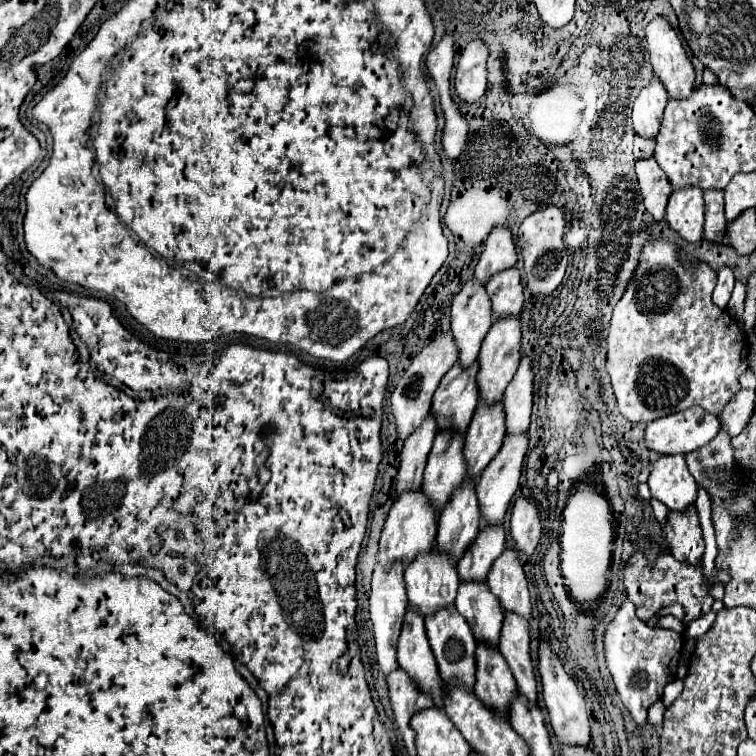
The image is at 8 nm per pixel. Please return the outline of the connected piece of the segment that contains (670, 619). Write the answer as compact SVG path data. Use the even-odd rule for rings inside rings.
M665 616L665 618L659 618L657 628L669 628L669 630L677 630L677 632L683 632L683 626L681 626L681 620L675 618L675 616Z

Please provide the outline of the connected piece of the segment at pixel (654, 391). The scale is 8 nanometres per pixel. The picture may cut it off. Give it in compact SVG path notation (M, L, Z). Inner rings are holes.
M651 240L643 252L641 252L641 262L639 262L639 268L633 276L633 280L629 282L627 286L627 292L623 294L623 298L617 302L615 310L613 310L613 318L611 318L611 328L609 328L609 338L607 338L607 370L609 370L609 376L611 376L611 384L613 384L613 390L615 390L615 396L617 396L617 402L619 402L619 410L621 414L629 420L629 422L651 422L651 420L657 420L661 416L667 416L667 414L675 414L679 410L685 410L685 408L691 408L691 406L701 406L705 408L709 414L719 414L725 404L731 400L731 396L739 390L739 376L749 370L747 366L747 338L745 334L737 328L737 324L731 320L731 316L717 308L713 302L711 302L711 294L713 294L713 288L715 288L715 282L717 282L717 272L713 268L709 268L707 264L701 264L701 262L695 262L695 270L685 270L683 268L683 262L681 262L681 254L679 250L665 242L665 240Z

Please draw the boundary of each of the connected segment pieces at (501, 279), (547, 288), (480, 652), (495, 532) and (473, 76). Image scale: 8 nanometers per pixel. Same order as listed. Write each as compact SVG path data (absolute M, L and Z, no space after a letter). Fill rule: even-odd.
M517 266L505 272L493 274L493 278L489 278L485 288L487 288L487 294L491 296L495 318L521 312L525 294L523 294L523 284L521 284L521 272Z
M547 206L539 212L533 212L531 216L527 216L519 228L517 234L517 248L523 256L523 270L525 270L525 280L527 280L527 288L531 294L551 294L559 284L563 281L565 270L567 270L567 262L565 262L565 242L563 242L563 234L565 234L565 214L559 206Z
M477 644L475 650L475 692L481 702L495 708L497 712L507 714L513 696L517 694L515 678L497 648L485 648Z
M485 524L481 526L477 540L467 548L463 560L457 564L459 580L477 580L483 582L493 560L505 550L505 532L503 524Z
M471 40L461 52L457 72L455 72L455 90L467 100L475 102L485 94L487 88L487 58L489 46L485 40Z

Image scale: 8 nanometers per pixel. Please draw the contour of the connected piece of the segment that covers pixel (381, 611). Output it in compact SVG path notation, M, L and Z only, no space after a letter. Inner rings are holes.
M375 564L373 578L371 578L371 594L369 594L369 612L373 622L373 634L375 634L377 660L383 674L389 674L395 668L399 668L395 654L397 654L397 638L401 632L405 608L407 608L407 592L405 592L405 580L403 580L403 564L393 564L389 572L385 572L381 564Z

